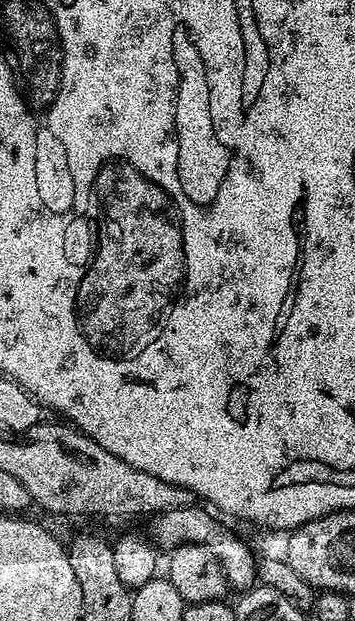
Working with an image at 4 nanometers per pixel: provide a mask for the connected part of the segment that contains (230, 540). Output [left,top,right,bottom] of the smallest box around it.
[149,507,258,591]

